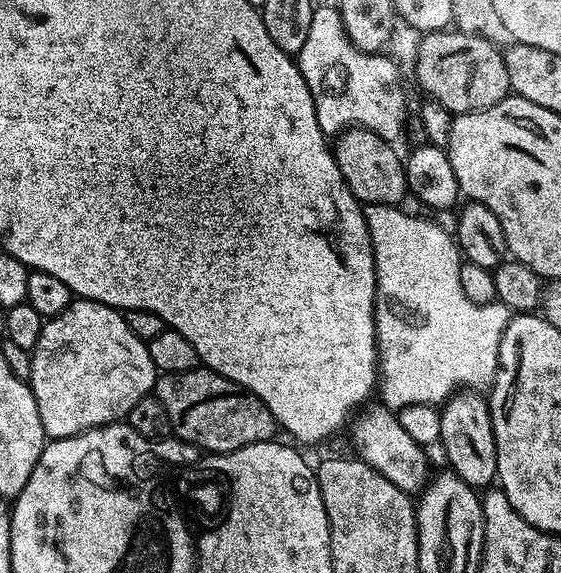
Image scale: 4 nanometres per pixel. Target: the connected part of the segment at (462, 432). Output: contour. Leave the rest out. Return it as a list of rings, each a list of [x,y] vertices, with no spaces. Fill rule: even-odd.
[[[458,392],[440,407],[441,436],[439,446],[445,449],[448,469],[458,474],[468,486],[489,488],[497,477],[497,445],[489,403],[477,392]]]

